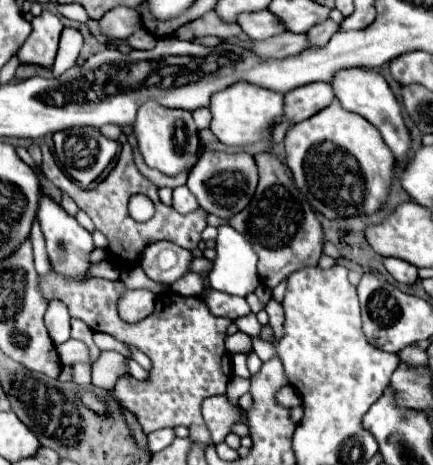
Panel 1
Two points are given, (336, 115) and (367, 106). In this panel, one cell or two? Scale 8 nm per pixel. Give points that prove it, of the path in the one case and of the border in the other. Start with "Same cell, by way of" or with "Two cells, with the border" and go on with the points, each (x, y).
Two cells, with the border (336, 98), (338, 102), (341, 102), (343, 109), (361, 115), (371, 125), (374, 125), (379, 130), (379, 133), (381, 133), (385, 142)

